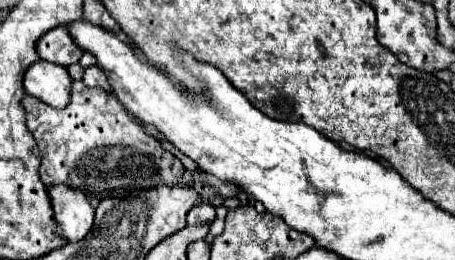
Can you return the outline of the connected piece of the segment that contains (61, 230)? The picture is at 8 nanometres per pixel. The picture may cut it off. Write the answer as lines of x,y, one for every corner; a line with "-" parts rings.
52,185
50,199
56,219
56,235
66,243
78,243
86,237
94,223
94,209
86,195
66,185

